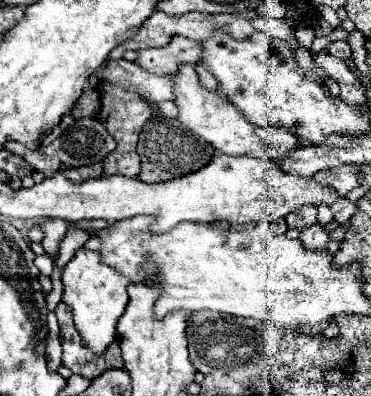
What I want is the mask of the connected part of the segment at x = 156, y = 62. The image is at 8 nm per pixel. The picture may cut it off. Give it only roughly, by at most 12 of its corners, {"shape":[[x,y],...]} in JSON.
{"shape":[[173,38],[147,48],[137,64],[153,74],[173,74],[179,64],[197,64],[199,42]]}

